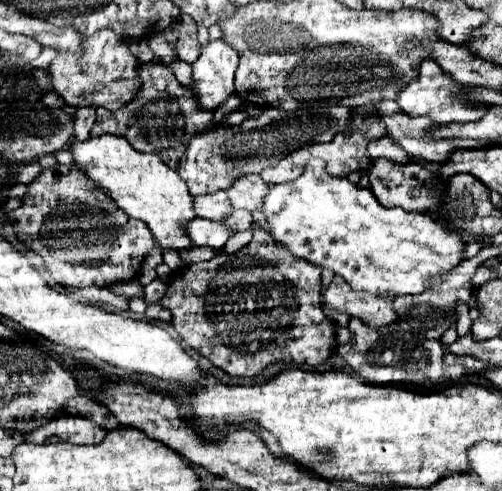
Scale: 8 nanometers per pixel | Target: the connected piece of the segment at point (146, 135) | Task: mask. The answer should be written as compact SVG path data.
M143 64L139 66L139 76L143 84L139 96L135 96L131 104L117 112L101 107L96 109L97 118L91 136L123 136L133 148L139 148L139 152L159 152L159 156L163 156L171 168L177 168L185 148L189 146L189 140L195 134L211 130L211 116L203 116L203 112L197 110L193 94L175 80L169 66L165 68L163 64Z

